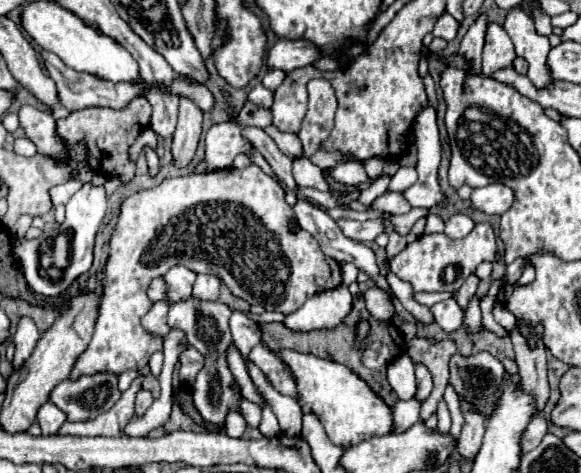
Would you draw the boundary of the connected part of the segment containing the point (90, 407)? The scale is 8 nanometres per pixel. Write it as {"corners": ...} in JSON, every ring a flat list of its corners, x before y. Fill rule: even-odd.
{"corners":[[114,374,80,376,78,380,66,378,50,392,50,402,66,414,68,422,94,420,110,410,118,398,118,378]]}

